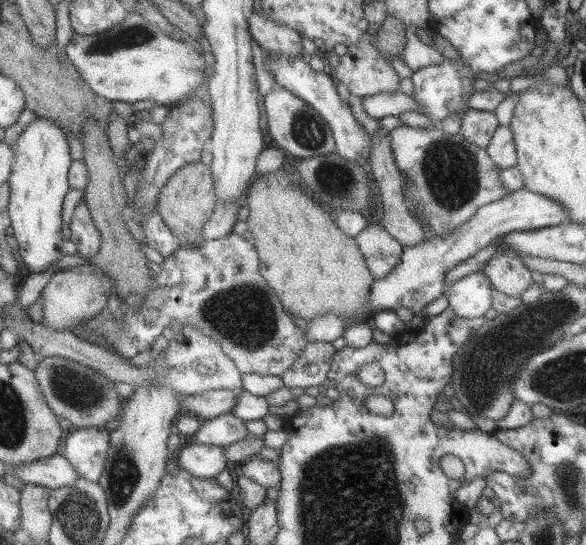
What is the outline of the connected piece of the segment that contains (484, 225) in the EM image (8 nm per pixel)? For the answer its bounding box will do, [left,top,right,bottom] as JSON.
[366,188,565,323]

